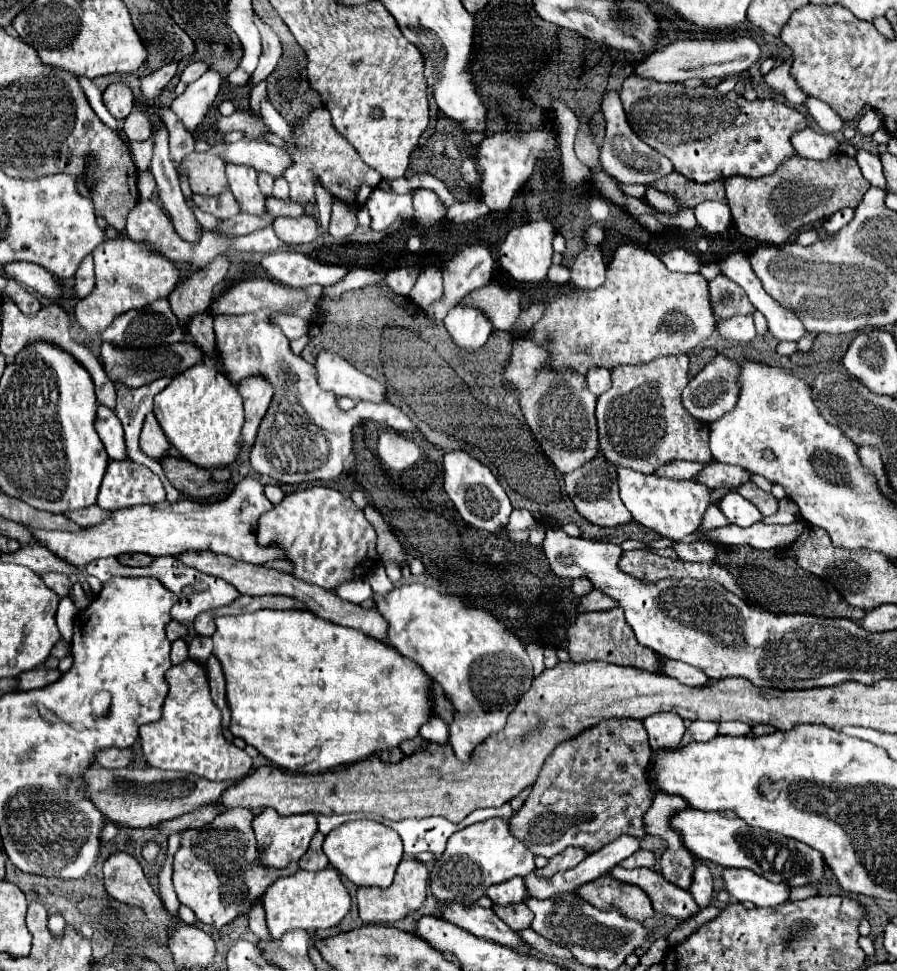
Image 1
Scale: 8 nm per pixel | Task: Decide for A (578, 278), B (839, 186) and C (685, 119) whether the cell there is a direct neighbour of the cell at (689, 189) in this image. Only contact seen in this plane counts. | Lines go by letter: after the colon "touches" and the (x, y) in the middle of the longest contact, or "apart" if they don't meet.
A: apart
B: touches (724, 190)
C: touches (697, 181)

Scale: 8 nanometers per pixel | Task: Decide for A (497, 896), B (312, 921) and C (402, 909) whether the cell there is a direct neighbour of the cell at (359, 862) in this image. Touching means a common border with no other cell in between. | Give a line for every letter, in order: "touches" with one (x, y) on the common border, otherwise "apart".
A: apart
B: touches (335, 869)
C: touches (384, 887)

